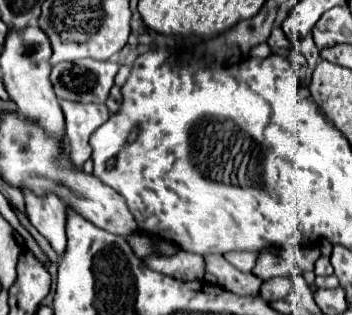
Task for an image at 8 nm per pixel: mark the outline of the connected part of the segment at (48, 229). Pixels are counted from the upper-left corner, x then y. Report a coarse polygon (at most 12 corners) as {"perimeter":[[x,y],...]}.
{"perimeter":[[22,188],[30,224],[62,254],[66,206]]}

